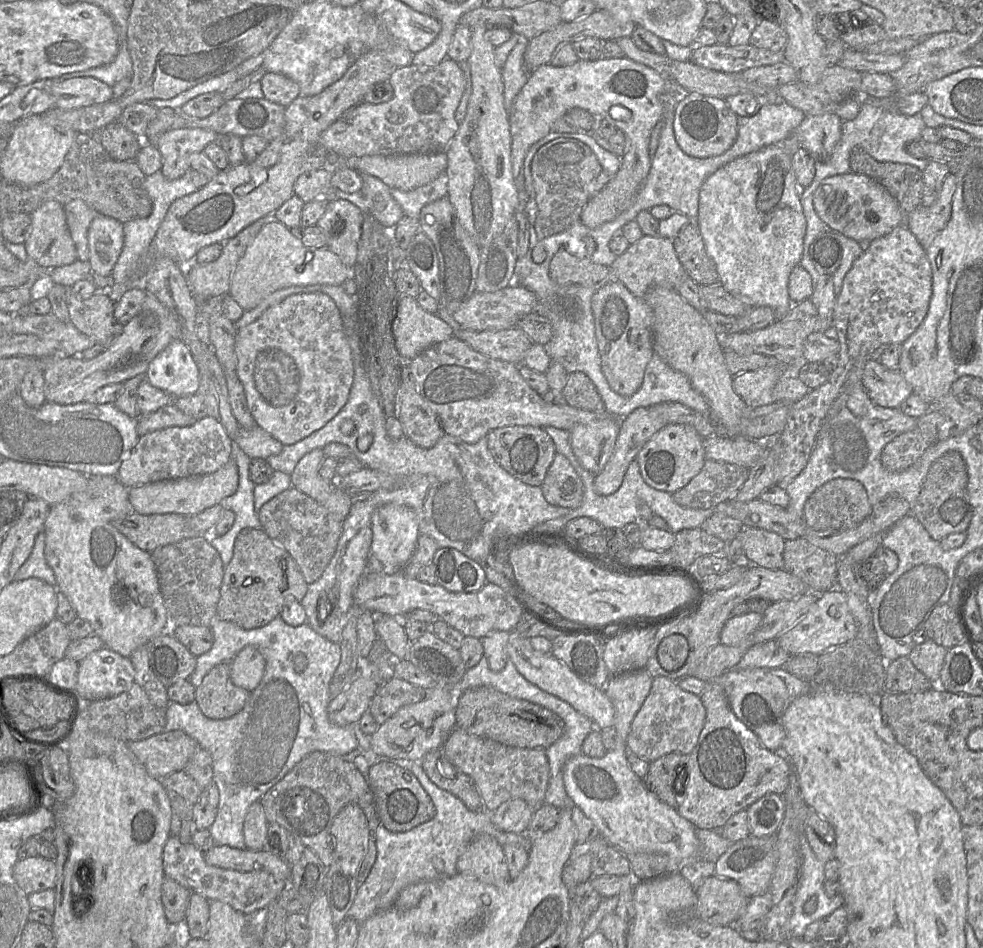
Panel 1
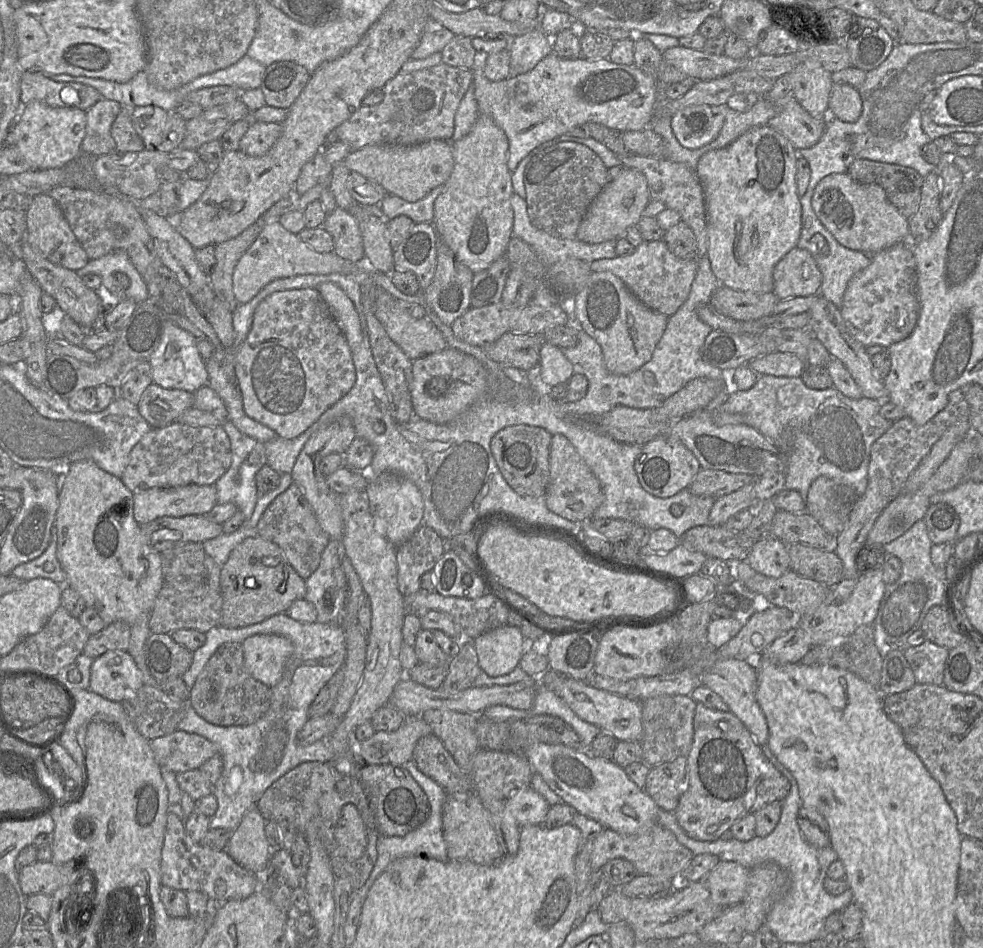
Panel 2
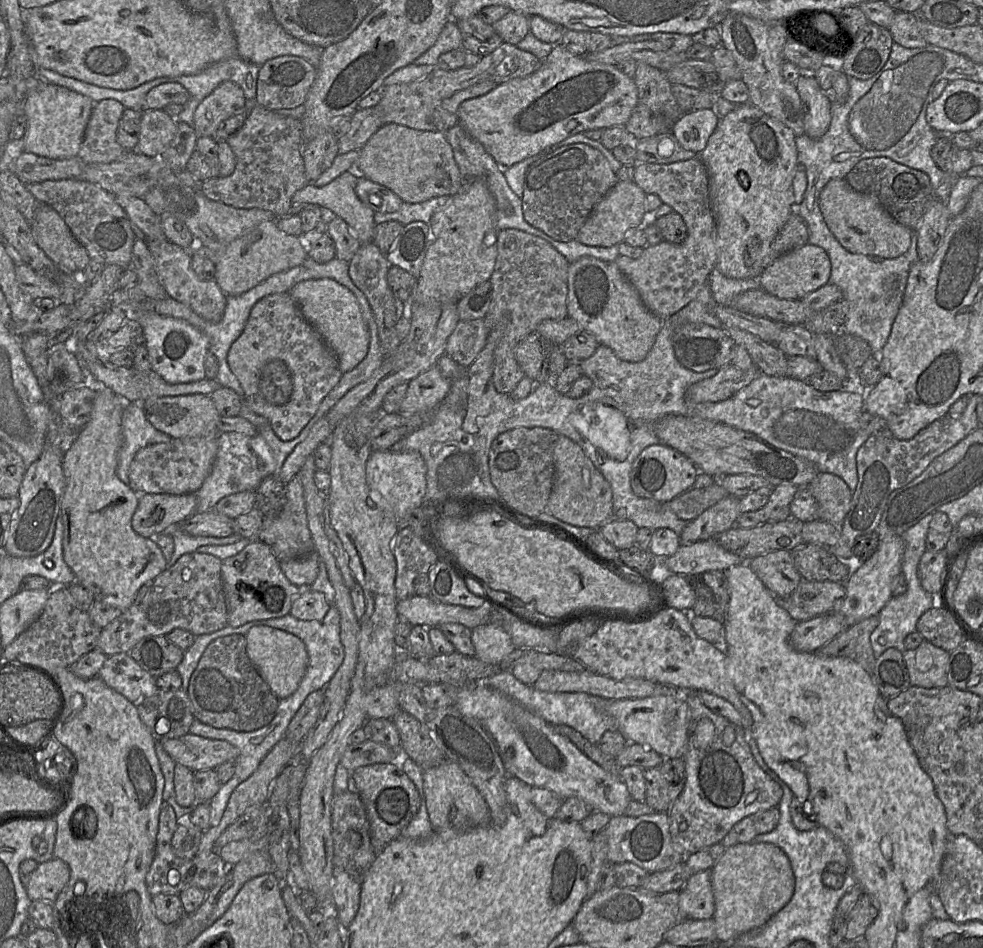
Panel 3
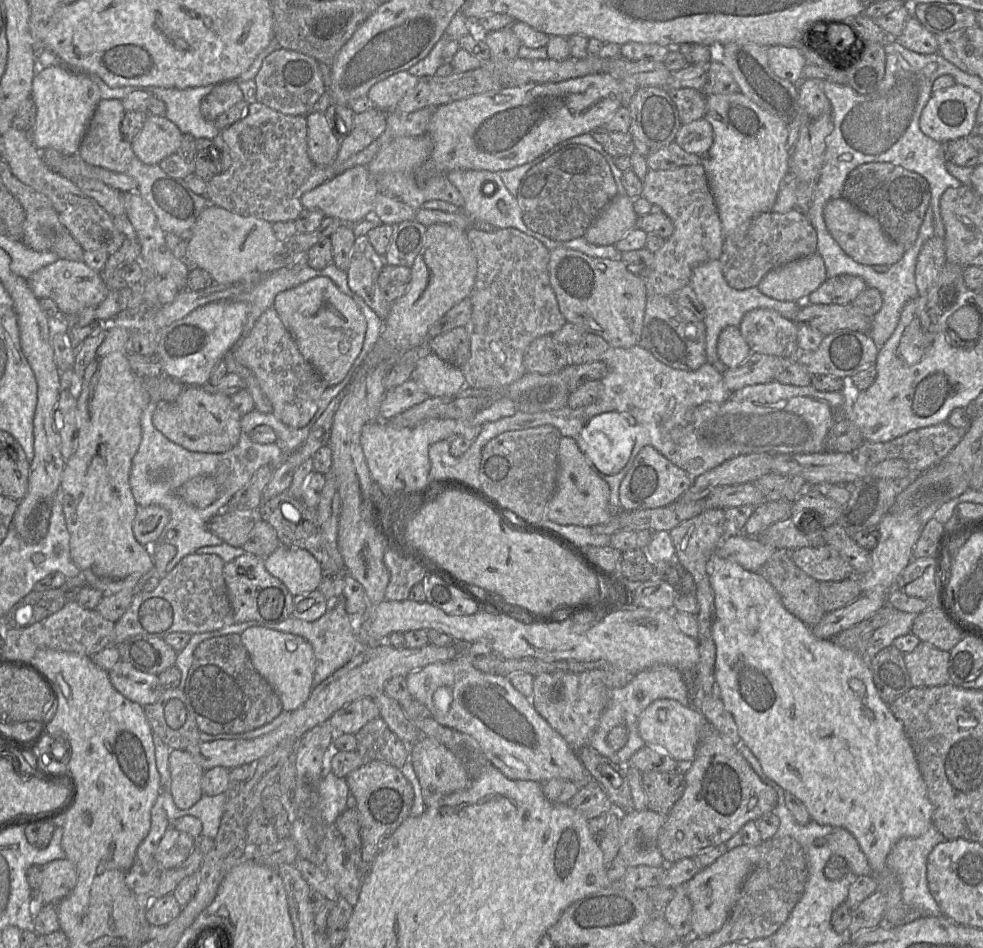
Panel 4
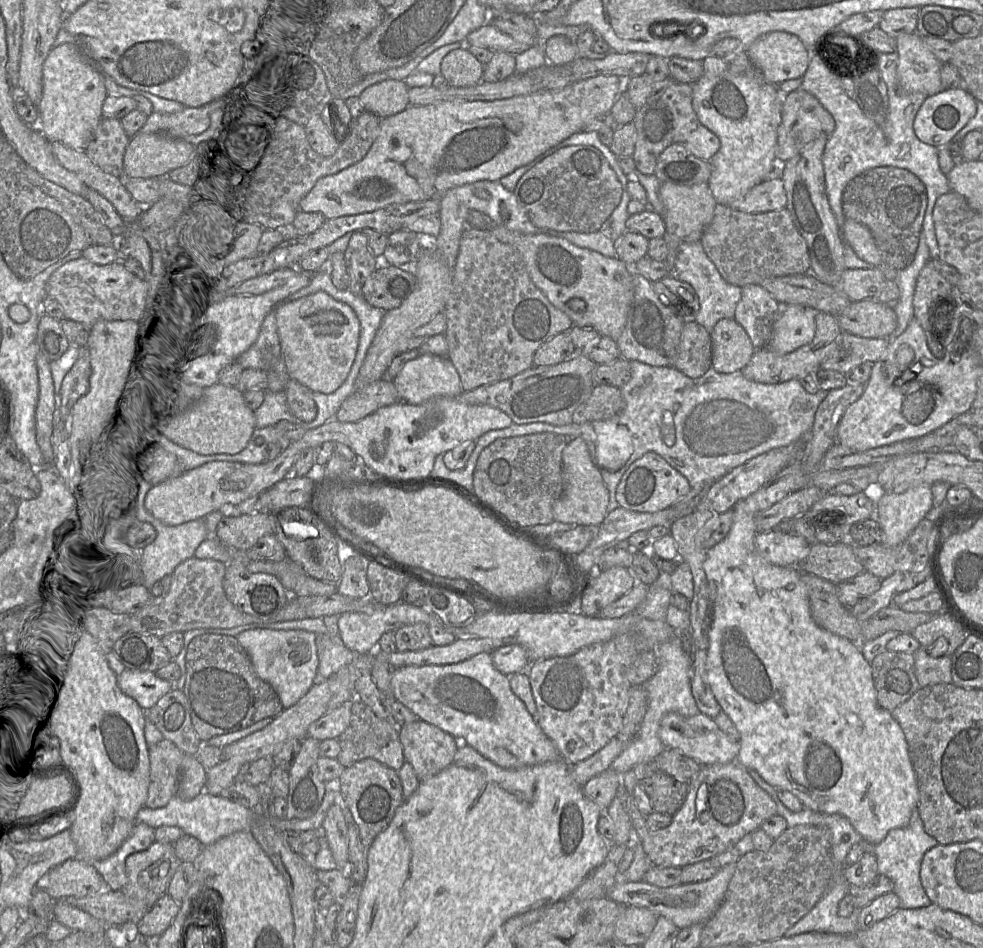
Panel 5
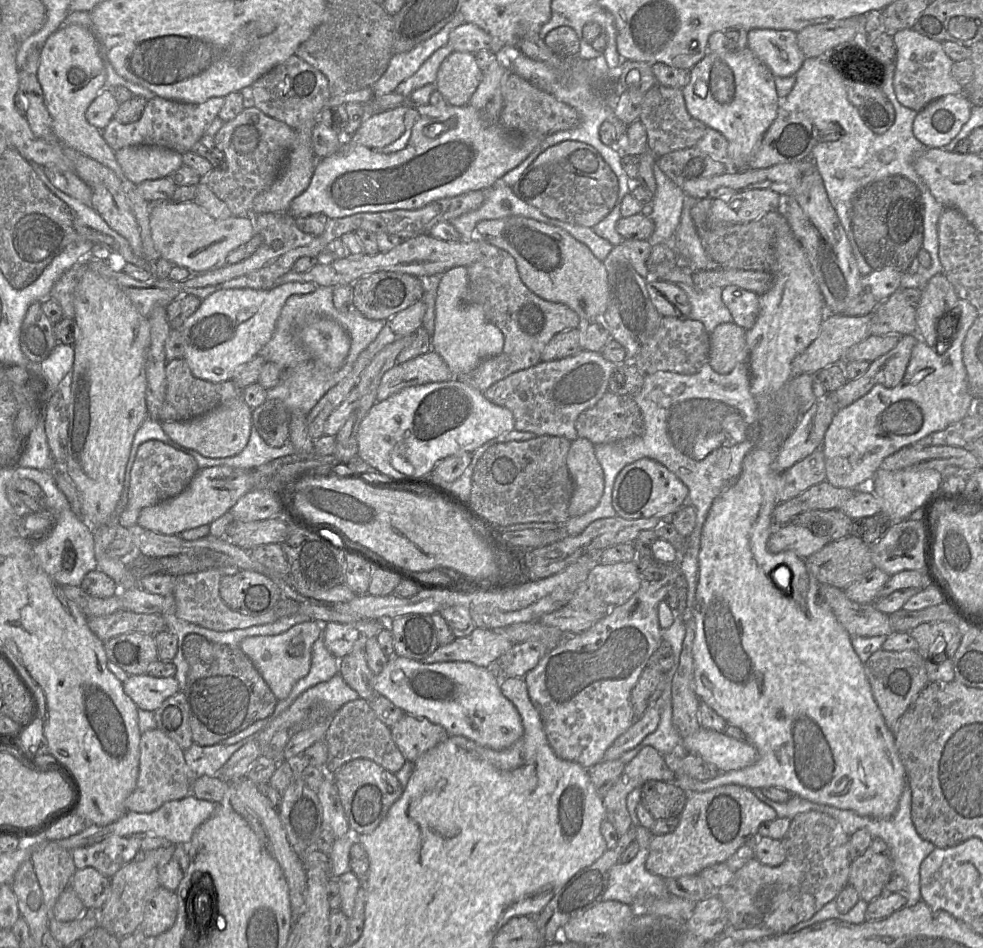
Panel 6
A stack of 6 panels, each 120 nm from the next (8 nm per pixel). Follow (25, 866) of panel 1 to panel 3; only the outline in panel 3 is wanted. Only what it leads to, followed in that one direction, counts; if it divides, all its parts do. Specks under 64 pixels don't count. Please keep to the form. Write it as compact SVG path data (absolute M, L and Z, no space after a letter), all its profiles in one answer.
M52 858L51 860L38 863L37 868L26 876L26 892L31 901L44 901L53 903L59 893L68 884L70 879L70 868L69 866L58 858Z

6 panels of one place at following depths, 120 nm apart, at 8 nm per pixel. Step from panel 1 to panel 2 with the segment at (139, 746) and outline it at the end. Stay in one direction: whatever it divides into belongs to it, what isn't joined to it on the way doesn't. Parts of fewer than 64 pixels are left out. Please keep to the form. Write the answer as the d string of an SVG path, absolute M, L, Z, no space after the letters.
M178 729L150 740L150 747L160 768L174 773L198 769L218 754L217 746L208 739Z

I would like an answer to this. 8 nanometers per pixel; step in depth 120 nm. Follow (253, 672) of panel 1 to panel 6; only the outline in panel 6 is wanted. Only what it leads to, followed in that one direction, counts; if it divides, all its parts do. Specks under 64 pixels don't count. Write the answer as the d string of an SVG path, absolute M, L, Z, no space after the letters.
M314 620L296 624L282 634L244 638L240 649L251 660L278 700L288 697L293 686L305 677L311 668L312 647L321 635L321 627Z

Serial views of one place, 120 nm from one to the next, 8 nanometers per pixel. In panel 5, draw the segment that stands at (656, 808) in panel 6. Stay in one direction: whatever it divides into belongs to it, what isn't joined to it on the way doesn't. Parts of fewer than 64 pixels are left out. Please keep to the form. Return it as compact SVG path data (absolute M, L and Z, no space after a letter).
M658 770L642 773L640 783L653 811L670 816L681 808L688 792L688 781Z

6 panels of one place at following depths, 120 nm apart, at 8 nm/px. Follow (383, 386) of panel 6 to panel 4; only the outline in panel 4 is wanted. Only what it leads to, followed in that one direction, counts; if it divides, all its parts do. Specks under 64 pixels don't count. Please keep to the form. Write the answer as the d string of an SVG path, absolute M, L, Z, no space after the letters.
M429 353L417 361L411 379L415 380L429 397L451 396L466 386L461 369L434 353Z

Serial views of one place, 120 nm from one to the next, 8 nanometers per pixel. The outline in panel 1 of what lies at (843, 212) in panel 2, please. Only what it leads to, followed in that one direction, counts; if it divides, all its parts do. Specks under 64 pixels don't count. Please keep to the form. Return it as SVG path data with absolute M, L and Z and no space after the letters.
M846 173L822 180L813 196L814 209L823 223L860 244L889 234L905 224L905 214L888 190L874 179L857 173Z

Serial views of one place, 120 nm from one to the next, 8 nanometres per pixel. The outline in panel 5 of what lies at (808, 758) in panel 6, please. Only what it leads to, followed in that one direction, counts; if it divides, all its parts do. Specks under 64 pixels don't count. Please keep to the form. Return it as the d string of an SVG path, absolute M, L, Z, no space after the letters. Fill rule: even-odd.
M801 305L783 306L765 348L787 354L811 343L816 332L815 312ZM746 499L738 502L732 510L733 524L729 533L721 542L707 550L703 567L709 588L707 680L722 711L739 732L736 761L744 768L756 771L766 783L776 789L791 792L805 808L818 813L840 814L846 817L863 840L878 844L890 830L907 826L919 799L917 780L903 730L891 712L878 704L871 663L863 656L859 644L823 629L814 621L807 588L801 578L802 571L798 567L774 565L759 556L755 547L755 537L758 534L755 522L757 513L749 507Z

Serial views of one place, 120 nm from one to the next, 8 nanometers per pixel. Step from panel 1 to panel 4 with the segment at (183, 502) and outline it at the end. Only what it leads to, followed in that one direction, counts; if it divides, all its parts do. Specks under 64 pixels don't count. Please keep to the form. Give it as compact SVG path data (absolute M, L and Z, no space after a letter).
M158 505L138 507L133 522L133 534L141 544L154 544L170 518L168 510Z

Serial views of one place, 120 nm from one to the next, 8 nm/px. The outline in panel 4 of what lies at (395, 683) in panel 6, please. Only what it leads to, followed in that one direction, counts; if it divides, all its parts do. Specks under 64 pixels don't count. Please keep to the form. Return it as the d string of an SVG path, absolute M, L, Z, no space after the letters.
M488 641L459 644L459 654L453 660L437 662L409 673L405 679L414 700L425 705L431 717L439 724L473 737L492 766L511 780L529 780L544 783L551 779L564 779L586 786L593 781L565 739L535 710L533 705L517 691L509 677L485 673L476 669L472 658L492 652Z

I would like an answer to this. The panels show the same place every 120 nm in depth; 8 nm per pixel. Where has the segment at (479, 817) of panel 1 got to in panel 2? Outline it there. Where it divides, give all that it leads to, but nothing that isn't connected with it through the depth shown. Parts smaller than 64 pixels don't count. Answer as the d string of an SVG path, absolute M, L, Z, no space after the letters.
M412 760L406 762L404 765L413 778L418 782L421 786L423 791L426 793L431 812L428 820L418 829L411 831L410 833L406 834L402 837L386 837L380 836L377 843L377 861L376 864L364 884L364 886L357 890L360 895L367 895L369 889L372 887L376 879L386 870L386 868L395 860L404 857L411 857L411 856L421 856L428 859L434 859L438 861L447 861L448 853L447 853L447 844L443 837L443 821L442 821L442 811L443 806L448 798L448 793L432 778L426 776L422 773L416 763Z

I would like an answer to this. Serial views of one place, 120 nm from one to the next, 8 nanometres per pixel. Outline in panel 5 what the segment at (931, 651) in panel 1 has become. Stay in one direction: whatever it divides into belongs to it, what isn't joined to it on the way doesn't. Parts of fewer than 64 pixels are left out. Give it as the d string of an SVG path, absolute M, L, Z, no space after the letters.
M921 645L914 653L915 675L920 687L938 683L952 683L952 658L932 657Z

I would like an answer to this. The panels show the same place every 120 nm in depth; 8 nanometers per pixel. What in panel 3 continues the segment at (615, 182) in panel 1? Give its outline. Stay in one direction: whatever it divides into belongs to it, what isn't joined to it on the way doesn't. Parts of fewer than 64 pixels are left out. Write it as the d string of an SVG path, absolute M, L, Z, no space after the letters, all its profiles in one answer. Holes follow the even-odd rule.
M557 43L537 71L499 84L485 95L462 102L457 115L458 124L505 169L541 153L567 137L592 129L624 127L638 104L634 78L625 75L615 65L589 61L585 55L574 55ZM620 181L594 206L587 220L579 230L576 240L596 247L610 247L621 243L625 236L639 229L647 221L644 212L646 193L634 181Z

